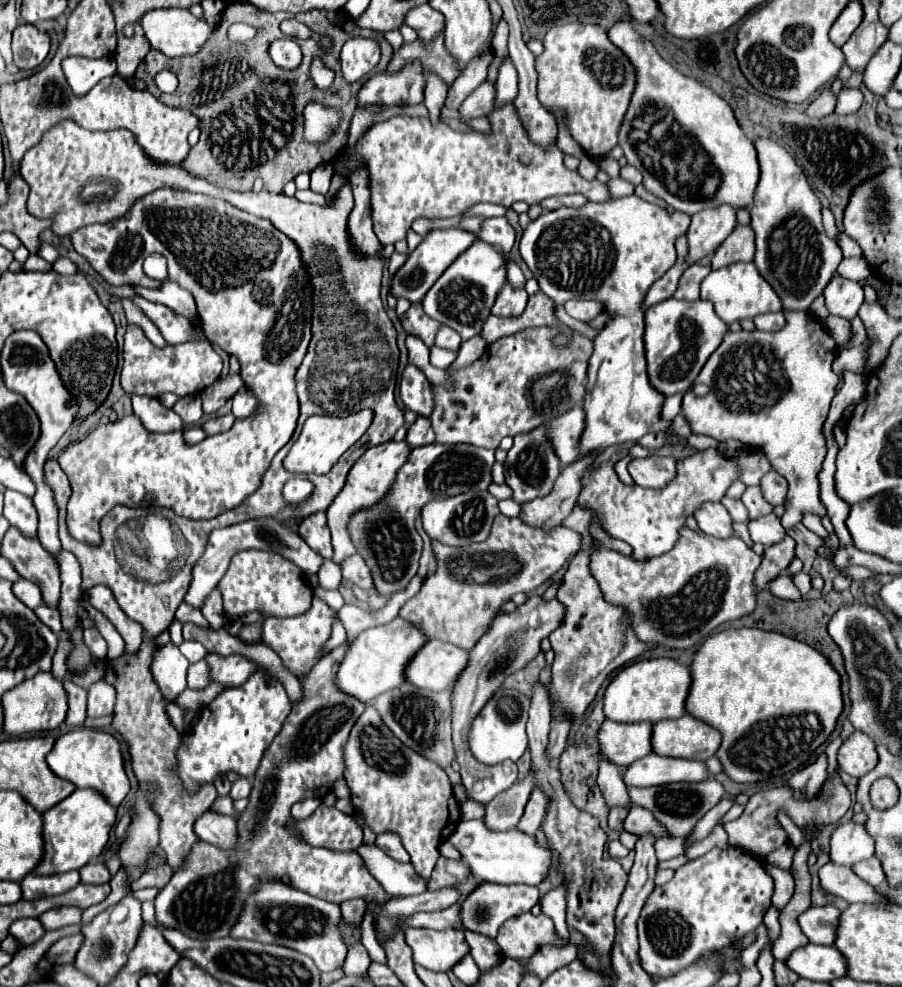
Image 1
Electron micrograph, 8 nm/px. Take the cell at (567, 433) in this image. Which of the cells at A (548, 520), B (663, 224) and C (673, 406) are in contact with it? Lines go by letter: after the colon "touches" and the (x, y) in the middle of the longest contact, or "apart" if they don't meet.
A: touches (571, 462)
B: touches (582, 431)
C: apart

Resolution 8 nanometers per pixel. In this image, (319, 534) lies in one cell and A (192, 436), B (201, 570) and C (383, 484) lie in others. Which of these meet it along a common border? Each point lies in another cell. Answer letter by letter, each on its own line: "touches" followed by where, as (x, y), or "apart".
A: apart
B: touches (310, 546)
C: touches (330, 534)

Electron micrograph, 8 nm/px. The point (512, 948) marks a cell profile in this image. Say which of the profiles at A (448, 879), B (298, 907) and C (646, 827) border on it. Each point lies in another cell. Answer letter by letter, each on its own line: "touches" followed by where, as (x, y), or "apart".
A: apart
B: apart
C: apart

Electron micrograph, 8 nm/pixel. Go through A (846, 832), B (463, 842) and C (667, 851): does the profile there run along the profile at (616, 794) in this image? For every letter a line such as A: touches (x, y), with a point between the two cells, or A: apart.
A: apart
B: apart
C: apart

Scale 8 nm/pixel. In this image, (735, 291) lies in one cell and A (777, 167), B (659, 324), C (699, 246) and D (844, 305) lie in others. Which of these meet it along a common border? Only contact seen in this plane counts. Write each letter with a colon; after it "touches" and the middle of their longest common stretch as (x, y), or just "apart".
A: touches (768, 284)
B: touches (714, 309)
C: apart
D: apart

